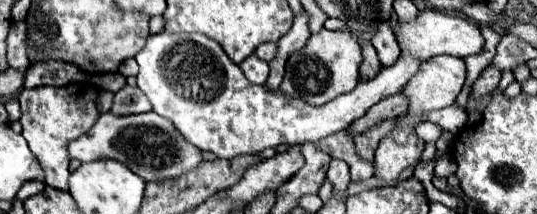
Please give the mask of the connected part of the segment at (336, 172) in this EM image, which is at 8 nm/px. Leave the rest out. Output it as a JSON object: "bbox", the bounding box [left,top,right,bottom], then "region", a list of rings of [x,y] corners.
{"bbox":[326,160,350,194],"region":[[[332,160],[330,168],[328,168],[328,176],[326,176],[332,184],[334,184],[334,192],[342,194],[346,190],[346,186],[350,184],[350,166],[346,166],[346,162],[342,160]]]}

